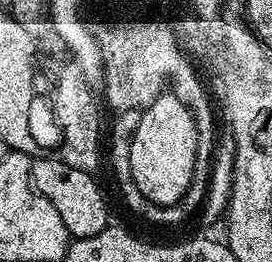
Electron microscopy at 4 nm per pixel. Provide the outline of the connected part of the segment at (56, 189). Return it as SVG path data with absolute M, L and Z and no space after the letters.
M36 157L31 163L31 181L39 189L41 196L45 196L45 200L49 200L53 208L57 208L57 216L61 216L61 224L65 224L72 239L97 236L97 232L109 225L109 218L103 190L95 183L96 175L81 172L81 168L73 168L62 157L43 157Z

